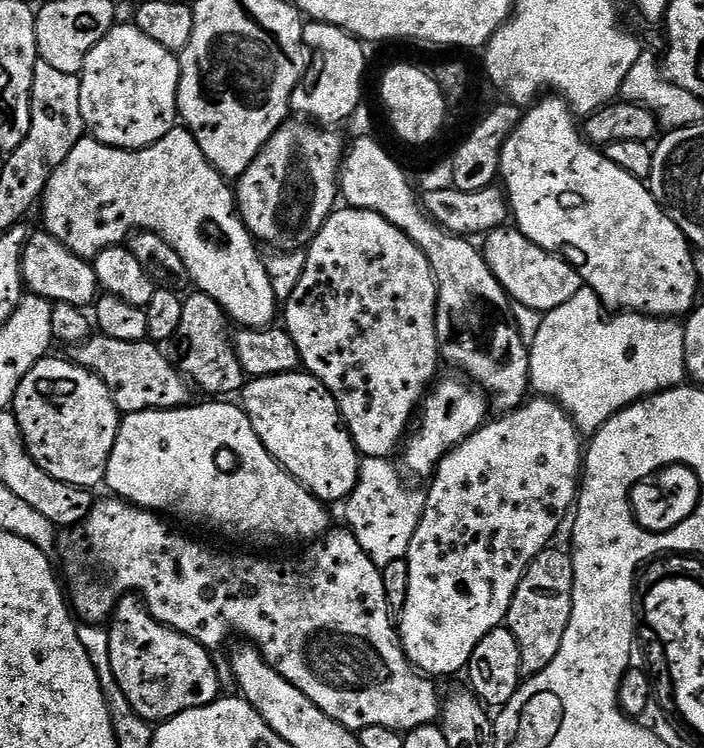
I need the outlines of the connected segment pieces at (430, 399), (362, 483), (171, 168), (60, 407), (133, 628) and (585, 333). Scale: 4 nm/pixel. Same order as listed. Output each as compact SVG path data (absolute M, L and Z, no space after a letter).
M460 379L461 381L442 380L425 396L424 403L418 412L418 423L402 448L409 466L416 472L435 473L440 465L440 459L464 440L469 440L477 430L484 427L490 416L489 407L479 387L463 379Z
M365 456L360 462L360 473L354 490L343 501L344 516L348 519L347 531L358 538L358 546L380 568L390 566L390 562L405 559L410 550L410 542L424 517L425 493L416 488L408 488L400 477L391 459L383 456Z
M183 126L169 130L148 148L111 148L102 142L85 138L77 142L50 178L42 197L43 227L58 242L85 258L94 258L102 250L125 243L135 232L157 232L170 242L182 258L188 280L205 292L228 313L237 325L266 328L278 316L278 299L271 282L269 265L260 261L261 249L252 231L244 225L236 210L236 198L229 181L220 175L202 154L198 142Z
M55 354L39 360L18 386L14 411L24 434L24 445L28 448L28 453L32 455L34 462L38 462L38 466L42 466L42 470L46 470L46 474L50 474L50 478L73 484L75 488L89 490L95 489L95 484L104 484L104 475L114 450L122 413L112 400L108 387L89 368L83 368L68 358L59 360Z
M125 594L120 597L116 611L110 617L108 637L110 658L118 684L129 699L130 706L143 720L163 722L186 710L201 708L220 699L222 689L220 689L220 676L216 673L216 664L212 661L213 653L202 647L197 640L183 636L180 632L155 620L148 610L147 603L139 595Z
M591 290L581 291L571 302L547 313L541 319L544 321L536 337L530 340L528 371L531 387L535 391L537 388L541 397L555 400L584 434L595 433L610 417L628 405L683 385L686 380L683 331L660 332L661 321L647 314L616 314L609 324L603 324L600 312L600 297Z

